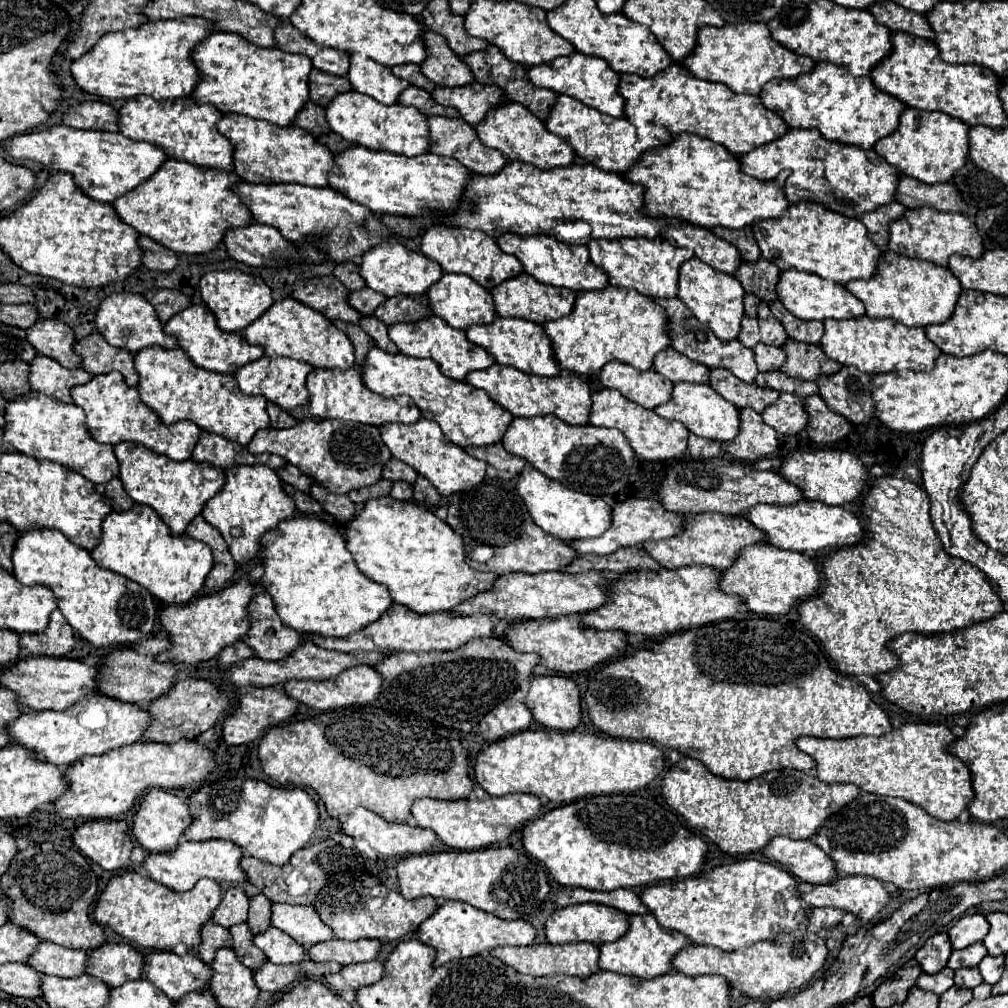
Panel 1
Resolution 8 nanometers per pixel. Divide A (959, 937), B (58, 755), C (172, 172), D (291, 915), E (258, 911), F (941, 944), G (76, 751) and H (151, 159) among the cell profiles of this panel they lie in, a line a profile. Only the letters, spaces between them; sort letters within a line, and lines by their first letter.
A
B G
C
D
E
F
H

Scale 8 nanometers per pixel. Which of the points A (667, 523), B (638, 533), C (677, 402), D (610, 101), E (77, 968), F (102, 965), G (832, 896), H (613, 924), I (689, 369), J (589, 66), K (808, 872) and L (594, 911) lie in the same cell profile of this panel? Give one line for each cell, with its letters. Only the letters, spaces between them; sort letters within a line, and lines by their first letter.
A B
C
D J
E
F
G
H L
I
K

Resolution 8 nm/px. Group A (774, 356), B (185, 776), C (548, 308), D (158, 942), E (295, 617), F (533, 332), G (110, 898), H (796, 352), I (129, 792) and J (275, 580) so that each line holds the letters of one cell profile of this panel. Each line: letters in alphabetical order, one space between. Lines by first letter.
A
B I
C
D G
E J
F
H

